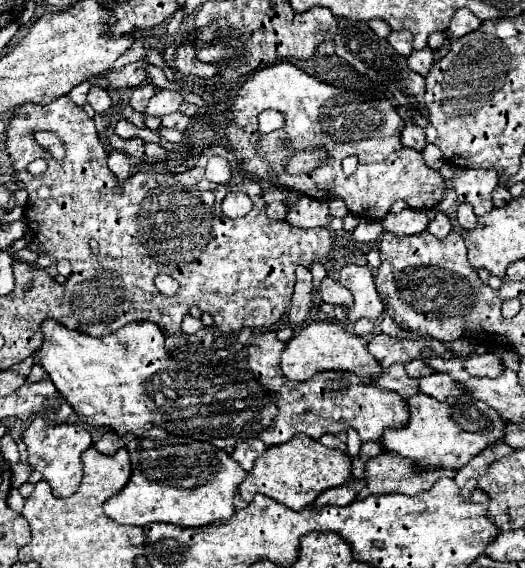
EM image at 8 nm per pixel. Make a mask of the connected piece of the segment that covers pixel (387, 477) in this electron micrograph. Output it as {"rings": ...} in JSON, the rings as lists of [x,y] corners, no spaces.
{"rings":[[[378,454],[366,462],[364,480],[366,488],[358,494],[356,500],[364,500],[370,494],[406,494],[416,496],[442,478],[454,478],[454,470],[424,470],[420,472],[412,460],[402,460],[392,454]]]}

